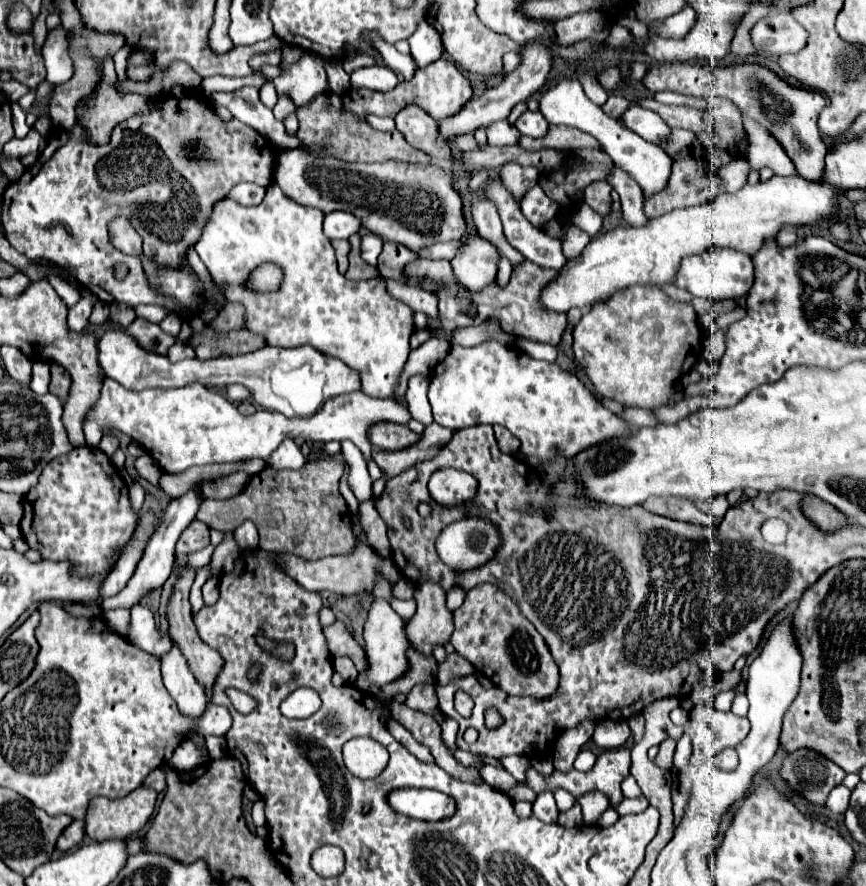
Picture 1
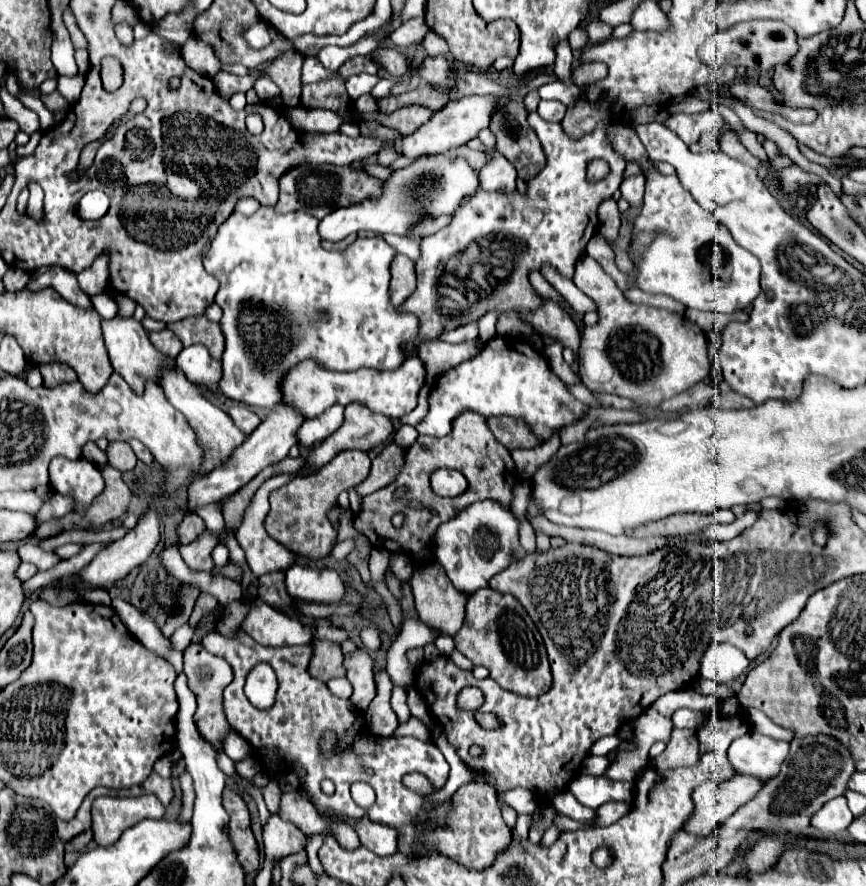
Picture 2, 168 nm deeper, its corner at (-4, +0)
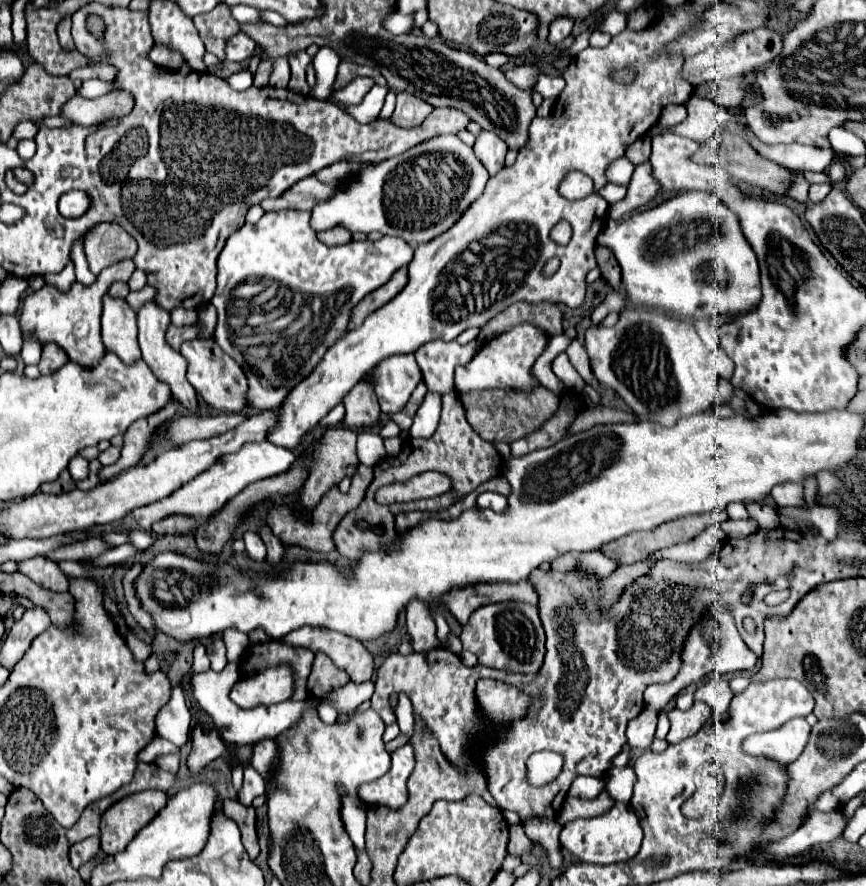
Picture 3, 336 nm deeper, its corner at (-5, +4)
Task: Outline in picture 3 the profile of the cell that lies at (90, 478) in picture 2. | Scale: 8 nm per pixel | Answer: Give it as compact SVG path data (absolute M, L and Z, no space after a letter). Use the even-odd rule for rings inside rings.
M75 456L69 462L69 472L71 472L73 480L83 480L89 474L89 462L83 456Z

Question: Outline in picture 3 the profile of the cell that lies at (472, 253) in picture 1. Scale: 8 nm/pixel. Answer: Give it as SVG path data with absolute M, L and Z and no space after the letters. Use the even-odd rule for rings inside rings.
M691 2L681 4L681 12L675 16L665 16L657 20L653 26L649 26L645 32L633 32L633 30L623 30L621 34L613 36L611 44L605 48L585 48L579 52L567 72L563 74L565 78L565 90L559 94L559 100L553 108L553 116L549 118L535 118L529 126L529 140L519 150L517 162L513 166L505 166L499 174L491 176L487 182L487 188L479 200L471 204L471 208L463 214L463 218L449 228L445 234L435 238L433 242L419 244L415 248L415 258L409 264L409 282L385 306L375 310L365 318L365 322L347 332L339 342L335 342L325 358L317 364L311 376L307 376L303 382L299 382L287 396L287 400L279 408L279 426L267 436L269 442L275 446L283 446L293 450L301 438L319 424L321 418L327 416L327 412L337 406L343 396L365 376L369 374L383 358L395 356L395 354L409 354L419 350L419 346L431 342L431 340L455 340L463 330L469 326L483 326L489 322L495 314L503 312L511 304L525 300L525 302L561 302L567 304L569 308L581 308L585 304L585 274L591 268L591 260L595 260L593 248L597 234L601 232L607 216L609 204L601 198L599 190L607 184L605 168L609 162L615 158L621 158L625 150L641 138L653 124L657 124L661 110L667 104L685 104L693 92L689 82L683 82L681 78L681 66L683 58L675 56L665 56L663 48L667 42L675 40L687 26L693 26L695 18L705 12L705 6L695 6ZM631 66L637 72L637 80L631 86L619 86L613 80L609 80L609 72ZM569 170L583 170L591 180L593 180L593 194L585 196L583 200L565 200L557 190L559 182ZM567 220L573 228L571 242L567 246L557 246L549 240L551 228L559 222ZM553 256L559 256L561 266L559 272L555 272L551 278L541 276L541 268L545 266L547 260Z

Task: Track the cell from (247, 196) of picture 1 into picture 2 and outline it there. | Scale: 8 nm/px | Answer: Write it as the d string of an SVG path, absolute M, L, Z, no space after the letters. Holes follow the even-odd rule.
M240 198L236 202L236 210L242 212L242 214L254 214L258 210L258 200L256 198Z

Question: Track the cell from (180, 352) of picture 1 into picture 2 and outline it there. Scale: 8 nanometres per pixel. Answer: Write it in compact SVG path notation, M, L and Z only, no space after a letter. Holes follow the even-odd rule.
M194 344L184 348L178 358L176 358L178 368L190 378L192 382L202 382L202 384L214 384L210 390L218 390L218 380L222 378L222 362L214 360L206 346Z

